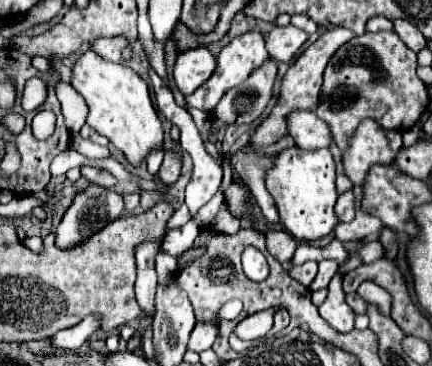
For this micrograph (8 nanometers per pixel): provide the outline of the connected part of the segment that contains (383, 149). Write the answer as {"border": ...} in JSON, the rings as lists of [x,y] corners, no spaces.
{"border":[[[365,118],[349,138],[349,146],[343,152],[343,170],[347,178],[361,186],[369,166],[391,164],[393,154],[401,148],[401,132],[385,130],[375,120]]]}

